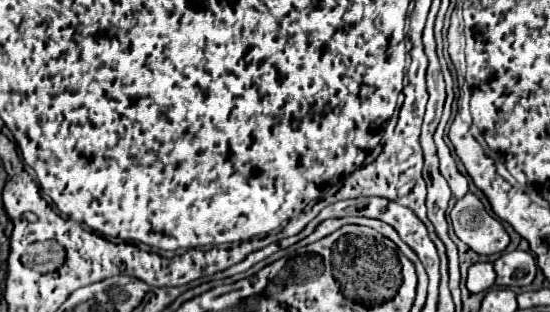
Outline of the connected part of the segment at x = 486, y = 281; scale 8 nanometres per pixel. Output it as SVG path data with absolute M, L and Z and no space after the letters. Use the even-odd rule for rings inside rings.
M476 263L468 269L466 287L472 293L480 293L480 291L490 289L494 285L494 279L496 279L496 273L494 273L492 263Z

